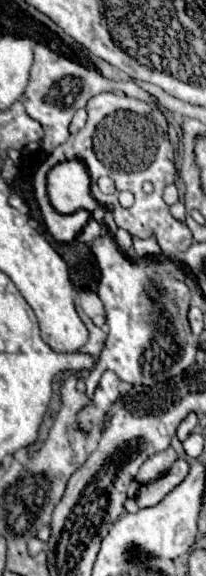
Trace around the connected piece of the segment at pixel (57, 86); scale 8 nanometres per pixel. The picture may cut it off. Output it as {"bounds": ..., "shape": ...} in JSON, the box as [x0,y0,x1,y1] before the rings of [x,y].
{"bounds":[21,44,157,152],"shape":[[[45,44],[35,46],[35,62],[33,62],[33,68],[31,68],[29,84],[27,84],[27,88],[21,96],[21,102],[27,110],[27,114],[33,120],[37,120],[45,130],[45,136],[43,136],[43,142],[41,142],[45,152],[51,152],[53,148],[57,148],[59,144],[63,144],[69,138],[69,122],[71,122],[73,114],[79,108],[85,108],[85,104],[91,96],[101,94],[101,92],[123,92],[123,94],[135,97],[143,102],[150,104],[157,102],[153,95],[137,86],[135,82],[131,82],[131,80],[123,82],[123,80],[107,78],[95,68],[87,68],[87,66],[81,66],[81,64],[77,64],[77,62],[65,58],[65,56],[59,56],[57,52],[53,52]]]}

